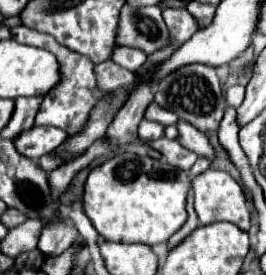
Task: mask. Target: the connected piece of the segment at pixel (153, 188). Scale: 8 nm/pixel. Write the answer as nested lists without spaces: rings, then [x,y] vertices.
[[[123,153],[91,169],[85,181],[85,213],[101,237],[115,243],[167,243],[187,221],[187,193],[191,181],[183,169],[167,165],[163,159]]]

